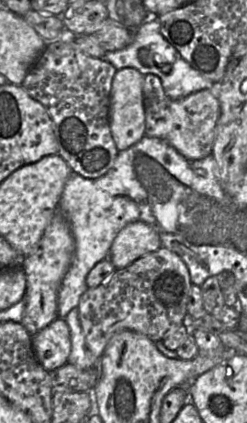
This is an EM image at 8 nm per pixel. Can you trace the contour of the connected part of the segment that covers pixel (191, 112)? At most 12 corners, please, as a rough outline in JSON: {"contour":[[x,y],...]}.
{"contour":[[144,76],[145,135],[212,154],[220,83],[172,100]]}

